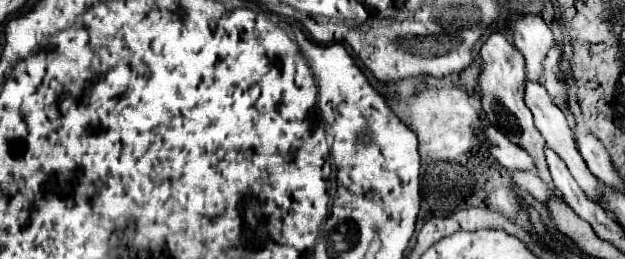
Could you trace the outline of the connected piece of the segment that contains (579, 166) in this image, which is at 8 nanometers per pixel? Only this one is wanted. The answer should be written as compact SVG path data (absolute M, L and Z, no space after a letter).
M526 80L524 100L526 100L526 106L530 108L530 112L532 112L532 116L534 116L534 124L536 124L536 128L538 128L538 132L540 132L540 134L544 136L544 140L546 140L546 146L552 148L552 150L566 162L570 174L574 176L574 180L578 182L578 186L584 190L584 194L586 194L590 200L598 202L598 200L600 200L600 190L598 190L596 178L594 178L594 174L588 170L586 162L584 162L582 156L580 156L580 152L576 150L576 142L574 142L574 138L572 138L572 128L568 126L568 120L566 120L564 112L552 102L550 94L546 92L546 88L544 88L540 82Z

